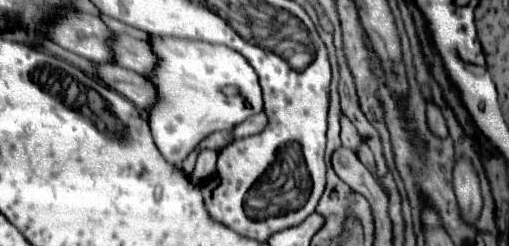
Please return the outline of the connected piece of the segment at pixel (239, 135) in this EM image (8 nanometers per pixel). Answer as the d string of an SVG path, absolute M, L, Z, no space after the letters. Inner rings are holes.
M259 113L259 115L253 115L251 119L245 119L243 123L239 123L233 131L231 131L231 137L233 141L237 139L245 139L245 137L251 137L251 135L257 135L263 131L263 127L267 125L267 117L265 113Z

